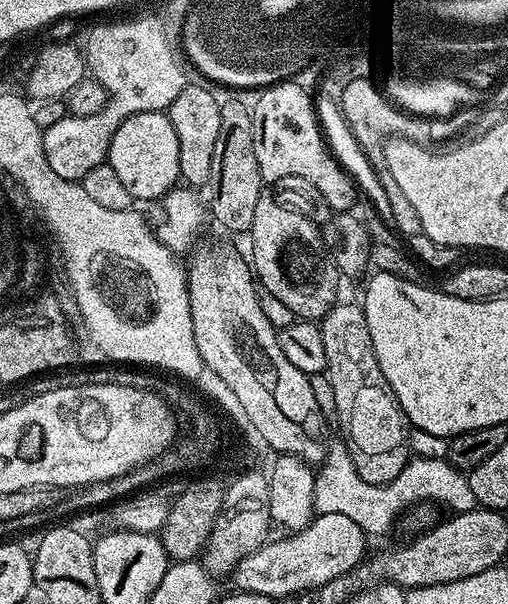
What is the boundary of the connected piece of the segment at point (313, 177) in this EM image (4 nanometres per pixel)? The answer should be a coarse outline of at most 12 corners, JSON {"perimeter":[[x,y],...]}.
{"perimeter":[[309,89],[259,93],[251,109],[265,185],[305,180],[348,214],[358,189],[336,161]]}

